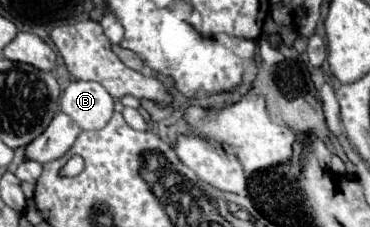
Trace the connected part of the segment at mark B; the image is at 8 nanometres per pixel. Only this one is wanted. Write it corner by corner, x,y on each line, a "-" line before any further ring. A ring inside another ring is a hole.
73,81
61,95
61,111
67,113
79,129
101,129
107,125
109,117
113,115
113,97
107,93
107,89
97,81

